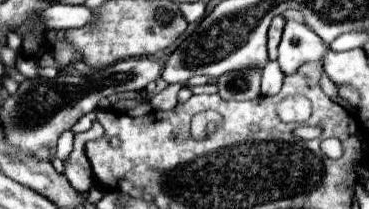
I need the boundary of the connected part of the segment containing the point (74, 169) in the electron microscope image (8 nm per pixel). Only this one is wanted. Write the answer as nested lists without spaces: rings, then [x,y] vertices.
[[[95,121],[85,133],[79,133],[75,135],[75,143],[73,143],[73,153],[69,155],[69,159],[65,161],[65,177],[69,179],[69,183],[81,191],[81,193],[87,193],[95,179],[93,179],[93,171],[91,171],[91,165],[85,157],[85,143],[89,139],[97,139],[104,135],[104,129],[98,121]]]

